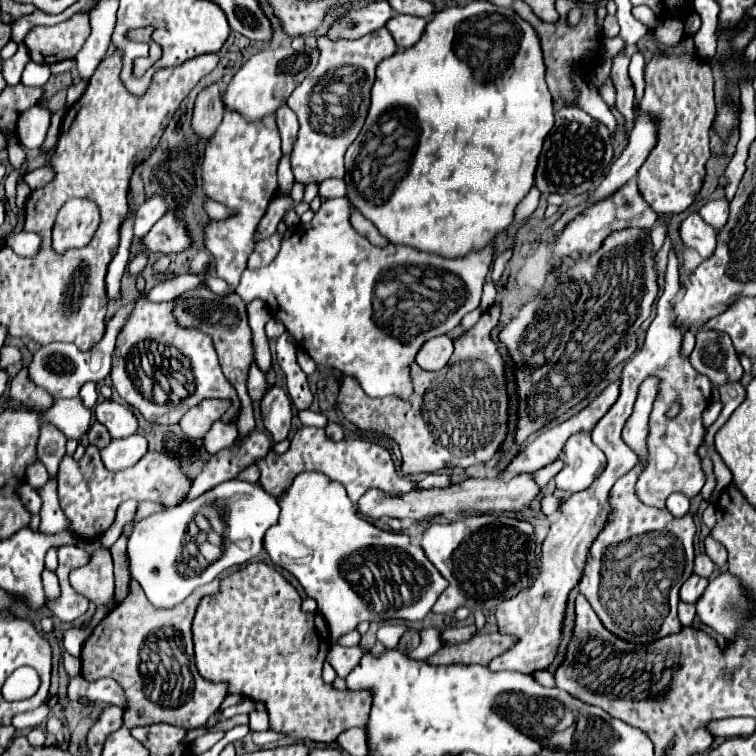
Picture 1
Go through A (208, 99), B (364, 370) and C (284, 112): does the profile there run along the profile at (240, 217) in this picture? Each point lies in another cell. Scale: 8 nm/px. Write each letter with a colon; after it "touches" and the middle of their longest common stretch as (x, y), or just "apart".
A: touches (218, 125)
B: touches (239, 279)
C: touches (278, 134)

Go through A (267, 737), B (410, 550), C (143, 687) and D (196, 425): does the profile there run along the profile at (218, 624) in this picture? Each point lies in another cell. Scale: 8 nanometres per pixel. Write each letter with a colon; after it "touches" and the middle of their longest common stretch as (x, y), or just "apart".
A: touches (278, 732)
B: touches (322, 618)
C: touches (207, 678)
D: apart

